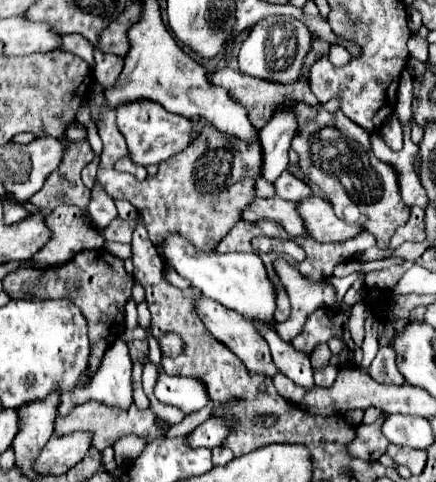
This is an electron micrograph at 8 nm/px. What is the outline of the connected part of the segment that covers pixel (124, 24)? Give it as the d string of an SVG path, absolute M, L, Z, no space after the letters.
M130 3L122 15L118 15L118 19L110 21L108 27L100 33L98 39L98 47L102 53L114 53L114 55L126 55L128 51L128 43L126 43L126 31L130 29L132 23L138 21L140 15L140 5L138 3Z

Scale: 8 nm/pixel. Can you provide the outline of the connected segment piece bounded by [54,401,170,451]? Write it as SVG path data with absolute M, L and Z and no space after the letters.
M86 401L82 405L74 407L74 411L70 411L66 417L58 415L56 423L54 423L54 433L56 435L70 435L74 431L90 431L92 433L92 447L96 447L98 451L104 451L108 445L114 445L122 435L136 433L148 441L154 441L154 439L164 437L168 427L170 425L156 427L156 417L150 409L140 411L136 405L132 405L126 411L114 411L114 407L102 407L102 403L98 403L98 401Z

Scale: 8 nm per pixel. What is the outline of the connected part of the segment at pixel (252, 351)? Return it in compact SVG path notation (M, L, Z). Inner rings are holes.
M200 297L196 303L194 303L194 311L196 315L202 319L202 323L206 325L206 329L220 341L224 343L246 367L248 371L252 373L264 373L268 377L274 377L274 373L278 371L274 367L274 361L272 361L272 355L270 355L270 349L266 347L266 341L254 331L254 323L244 319L242 315L238 315L236 311L212 301L212 299L206 299L206 297Z

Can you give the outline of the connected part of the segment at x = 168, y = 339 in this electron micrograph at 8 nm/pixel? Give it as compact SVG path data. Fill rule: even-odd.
M164 333L160 339L158 339L158 345L160 345L160 351L164 357L176 357L184 351L184 341L178 333Z

